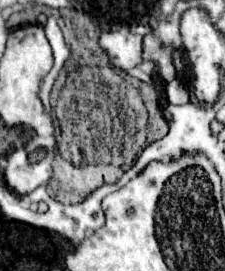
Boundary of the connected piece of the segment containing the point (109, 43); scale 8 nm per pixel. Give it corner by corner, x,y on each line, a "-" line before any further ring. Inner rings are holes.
118,30
118,32
104,32
100,36
100,46
102,50
108,52
110,62
128,72
136,64
140,64
140,50
142,50
142,36
132,34
128,30

